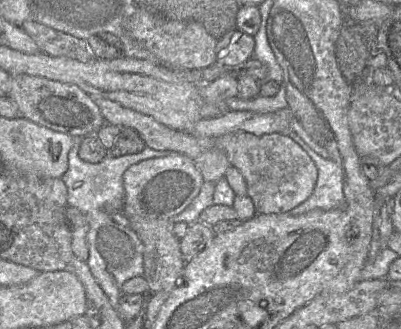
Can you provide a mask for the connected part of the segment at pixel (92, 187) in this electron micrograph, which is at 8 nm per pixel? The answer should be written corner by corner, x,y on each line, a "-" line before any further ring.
73,137
74,143
68,154
68,169
61,179
67,187
67,202
83,212
89,222
87,234
88,260
92,275
106,294
111,306
118,311
122,296
122,285
129,279
143,276
143,246
137,233
127,226
117,224
107,211
108,204
119,204
123,212
125,190
123,174
133,164
140,161
165,157
173,154
168,150
155,150
145,147
141,152
119,157
107,156
99,163
88,163
80,159
78,152
83,137

